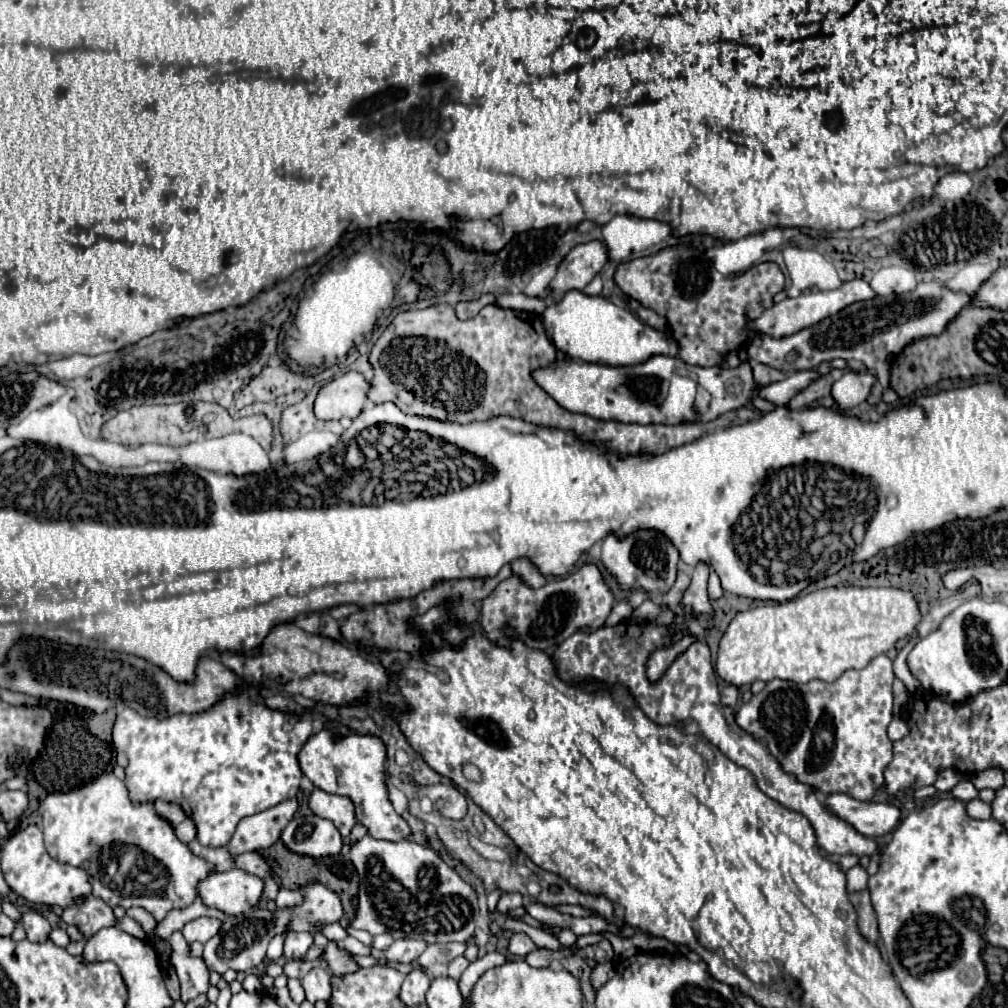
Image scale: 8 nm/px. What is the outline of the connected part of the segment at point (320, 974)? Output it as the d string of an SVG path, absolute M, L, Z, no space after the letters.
M311 968L303 978L301 978L301 986L305 990L305 996L311 1004L319 1002L319 1000L329 1000L331 998L331 976L327 974L327 970L323 968Z

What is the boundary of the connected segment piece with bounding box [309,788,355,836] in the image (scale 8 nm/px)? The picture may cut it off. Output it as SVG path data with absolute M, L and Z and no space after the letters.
M315 788L309 794L309 808L317 816L331 820L337 826L337 830L341 832L341 836L349 836L349 832L355 824L355 808L349 798L329 794L329 792Z

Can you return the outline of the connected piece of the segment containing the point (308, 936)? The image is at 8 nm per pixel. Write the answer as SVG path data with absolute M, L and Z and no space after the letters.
M289 932L285 940L285 958L287 960L299 960L307 954L307 950L313 946L313 934L311 932Z

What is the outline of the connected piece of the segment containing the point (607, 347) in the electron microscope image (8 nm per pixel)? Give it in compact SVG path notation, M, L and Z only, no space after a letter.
M571 290L559 302L547 306L541 318L547 338L553 342L553 346L573 360L631 366L643 364L643 360L649 360L657 354L677 356L679 352L679 346L671 334L647 326L635 314L615 306L613 302L607 302L603 296L587 296L579 290Z

